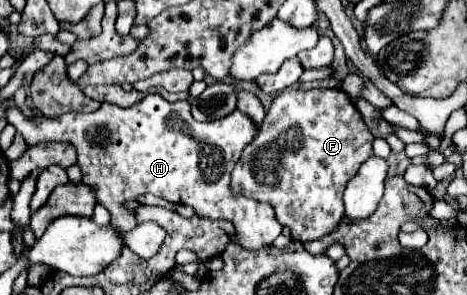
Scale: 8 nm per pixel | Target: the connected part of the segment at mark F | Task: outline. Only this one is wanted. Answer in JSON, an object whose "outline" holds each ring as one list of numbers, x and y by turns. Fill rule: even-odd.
{"outline":[[290,87,282,91,262,121,258,135,244,147,242,157,238,159,232,171,230,191,236,197,250,197,256,201,266,201,276,211,278,221,290,229,292,239,296,241,314,241,336,229,344,215,342,191,356,175,360,165,372,157,372,133,368,131,360,111,354,107,354,101,340,89,296,89]]}

